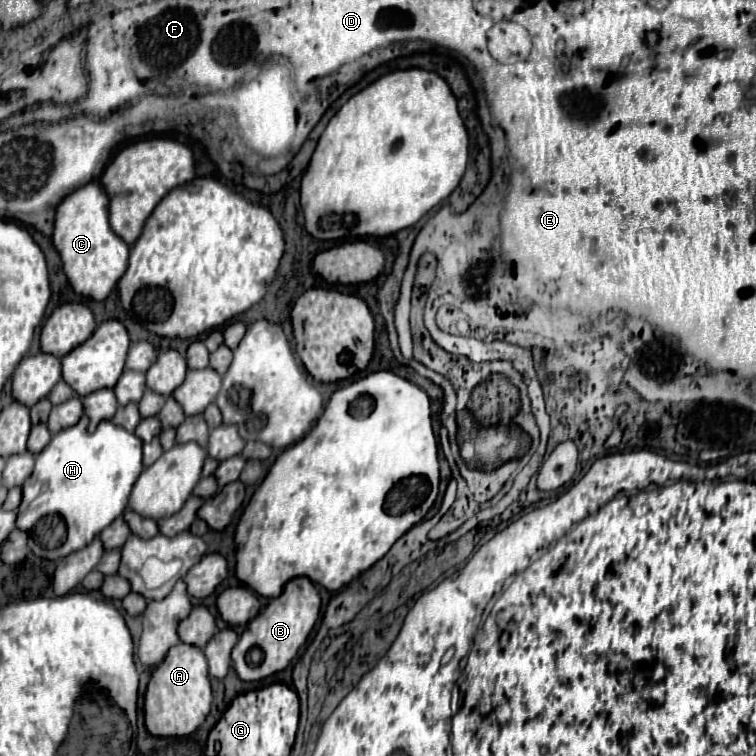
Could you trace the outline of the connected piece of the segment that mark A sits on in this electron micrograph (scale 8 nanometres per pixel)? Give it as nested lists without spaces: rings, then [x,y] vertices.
[[[186,643],[174,645],[166,659],[152,673],[144,699],[146,727],[156,737],[182,737],[194,733],[210,713],[212,689],[208,681],[206,657],[198,647]]]

